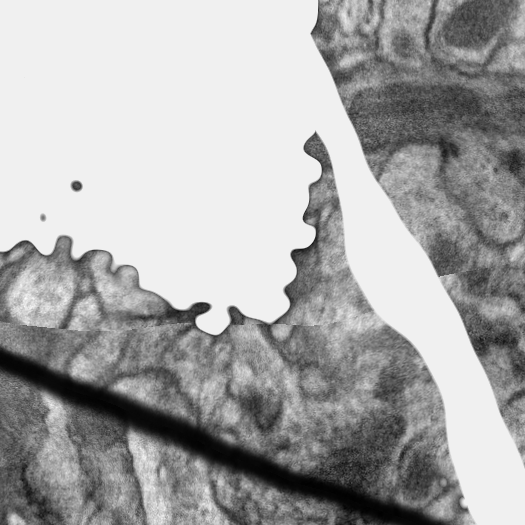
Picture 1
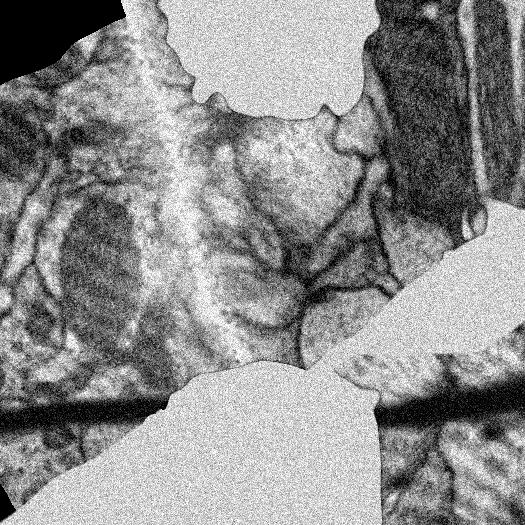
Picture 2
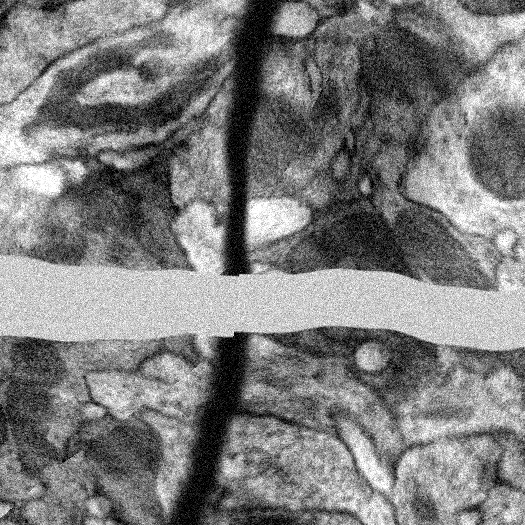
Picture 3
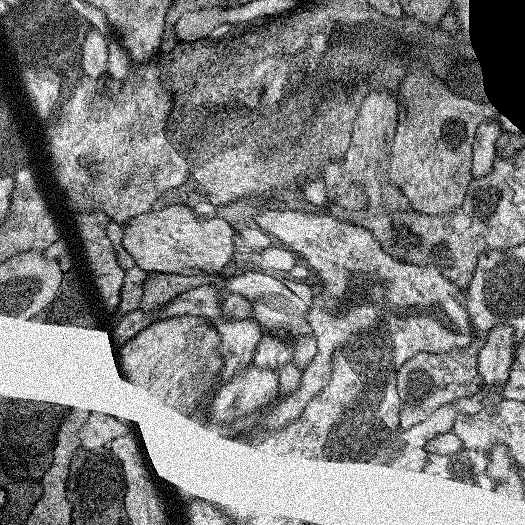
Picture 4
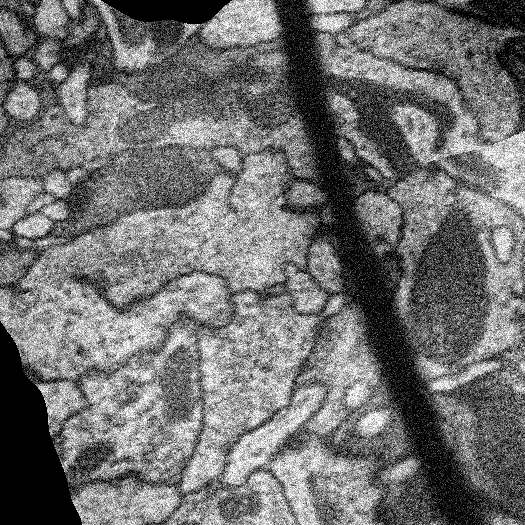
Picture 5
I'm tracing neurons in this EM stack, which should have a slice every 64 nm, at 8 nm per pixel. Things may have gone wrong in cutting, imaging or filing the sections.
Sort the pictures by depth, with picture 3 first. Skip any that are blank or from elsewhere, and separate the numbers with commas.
3, 5, 1, 4, 2

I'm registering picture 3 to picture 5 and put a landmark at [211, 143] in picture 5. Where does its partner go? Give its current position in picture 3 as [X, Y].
[70, 417]

